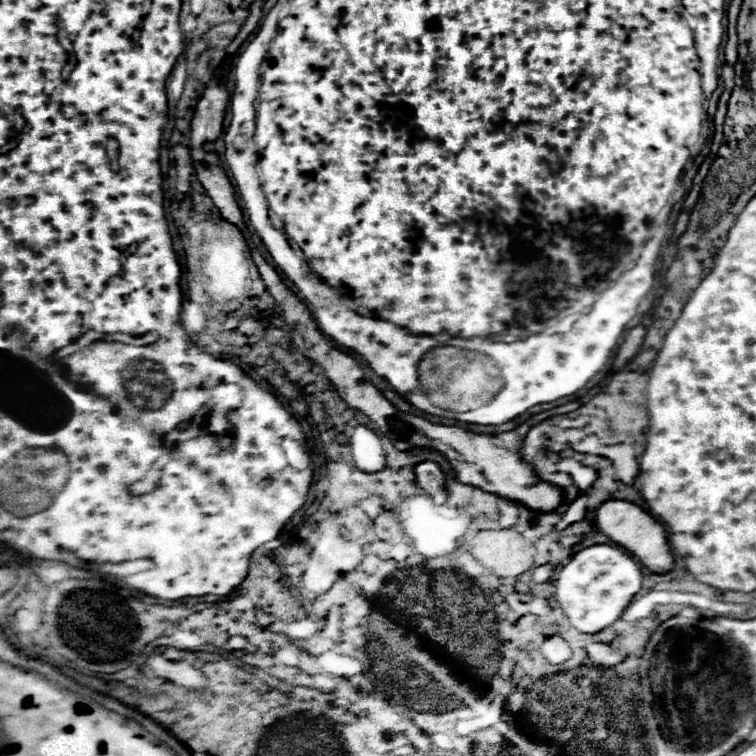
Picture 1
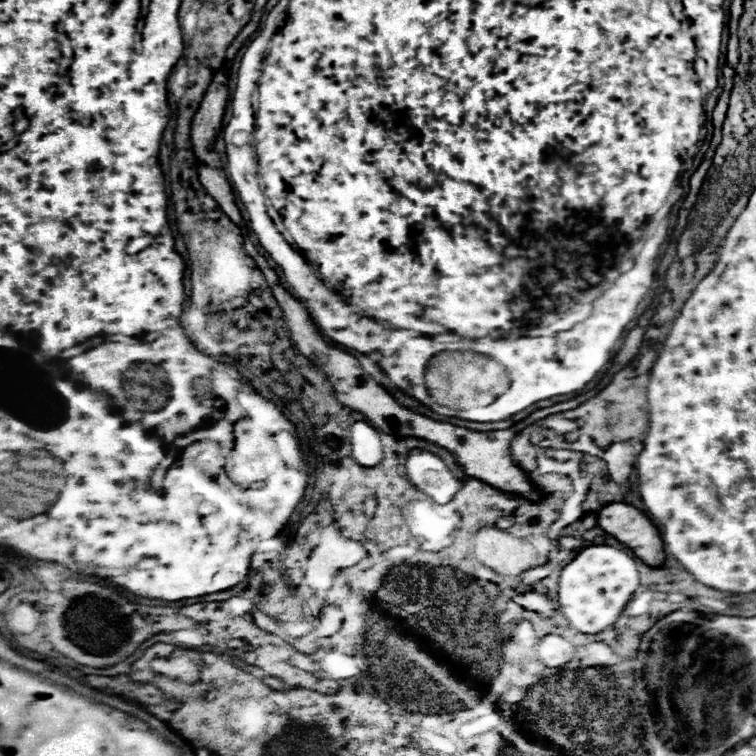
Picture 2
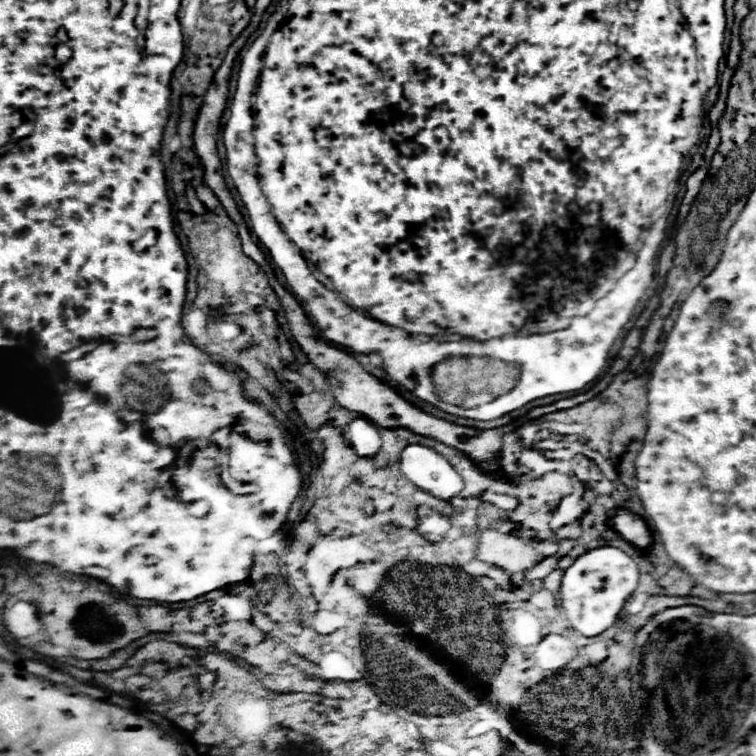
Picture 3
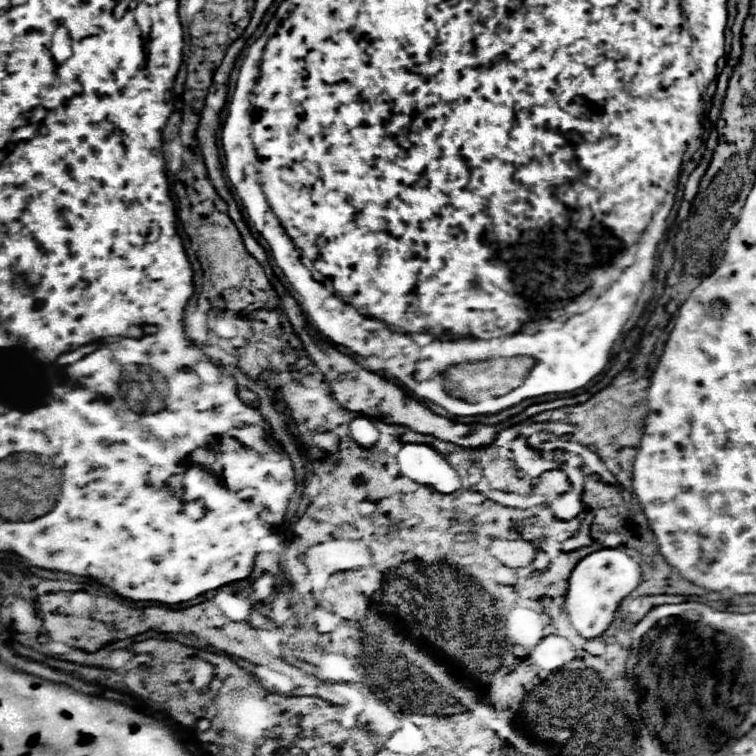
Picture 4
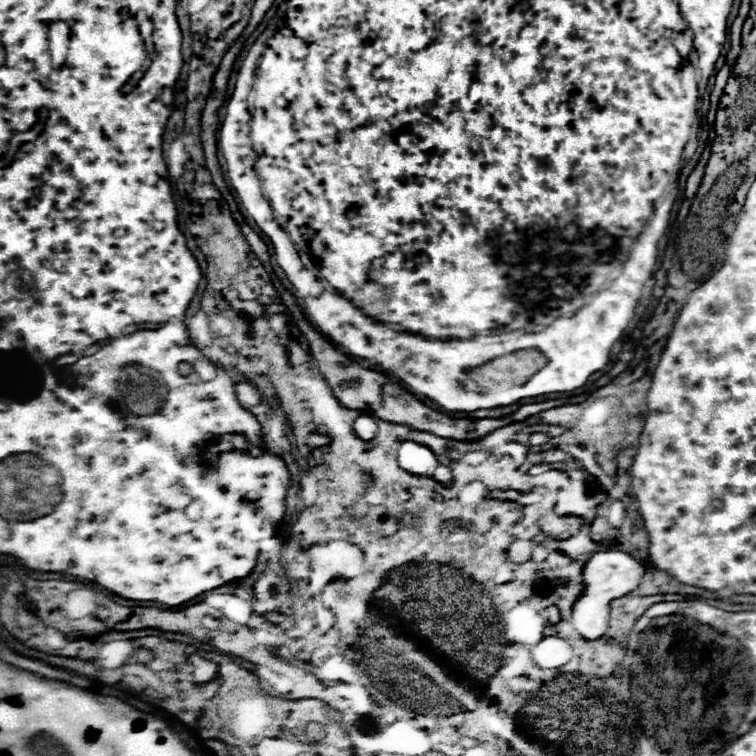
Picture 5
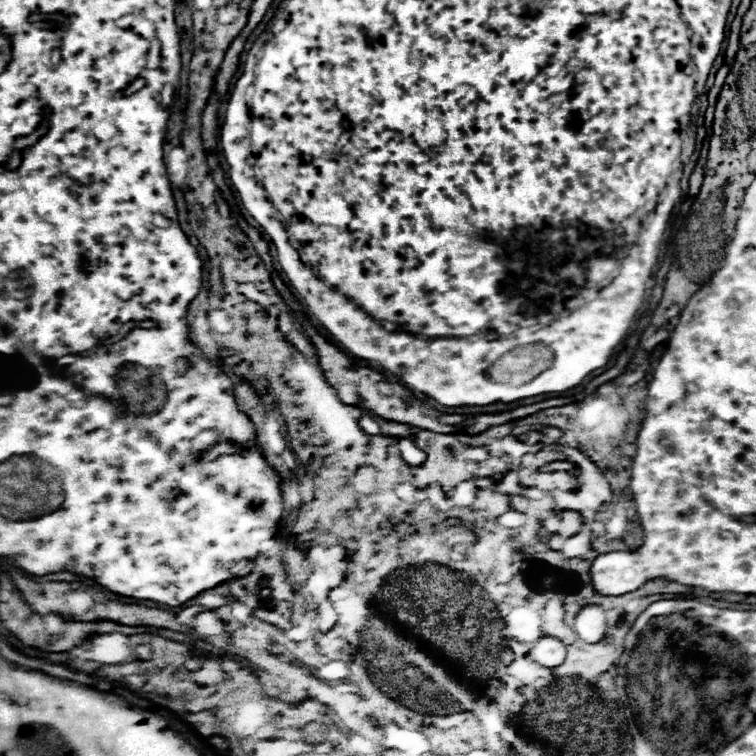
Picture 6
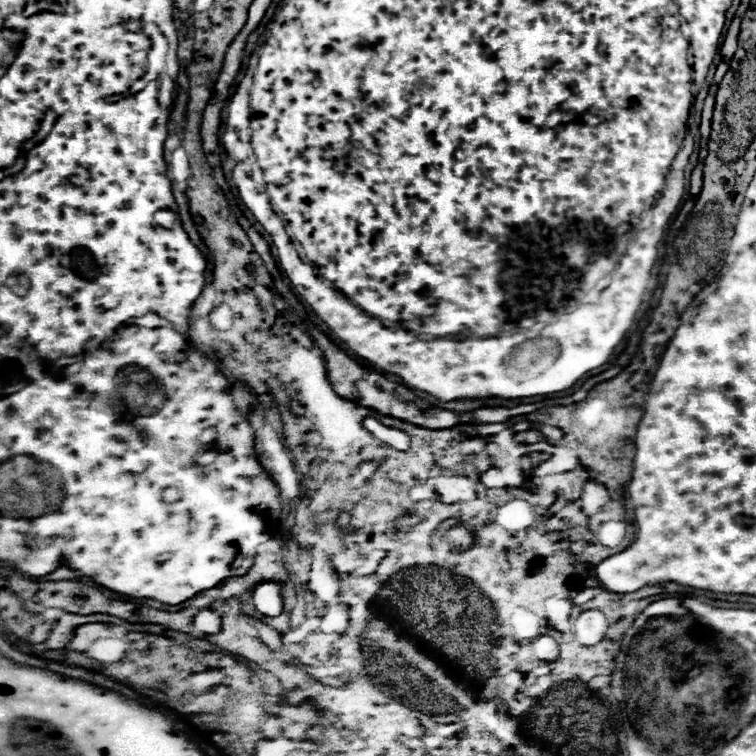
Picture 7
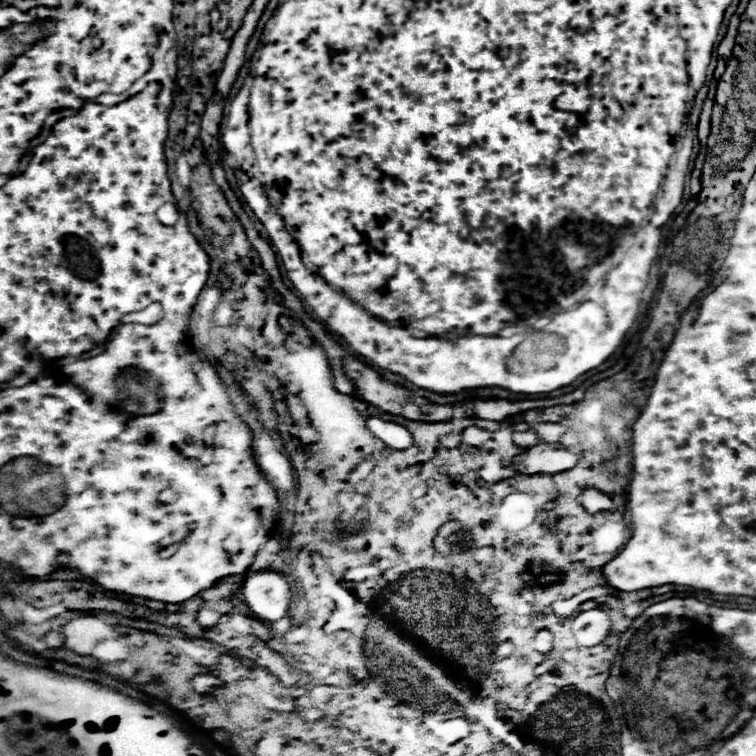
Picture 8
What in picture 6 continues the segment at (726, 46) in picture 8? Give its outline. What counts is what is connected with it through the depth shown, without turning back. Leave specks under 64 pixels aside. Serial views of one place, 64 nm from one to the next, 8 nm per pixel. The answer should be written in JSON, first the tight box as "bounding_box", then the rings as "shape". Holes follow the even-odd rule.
{"bounding_box":[726,22,740,64],"shape":[[[732,22],[732,30],[730,30],[730,38],[728,38],[728,50],[726,50],[726,60],[728,64],[734,60],[736,52],[738,52],[738,36],[740,34],[740,22]]]}

